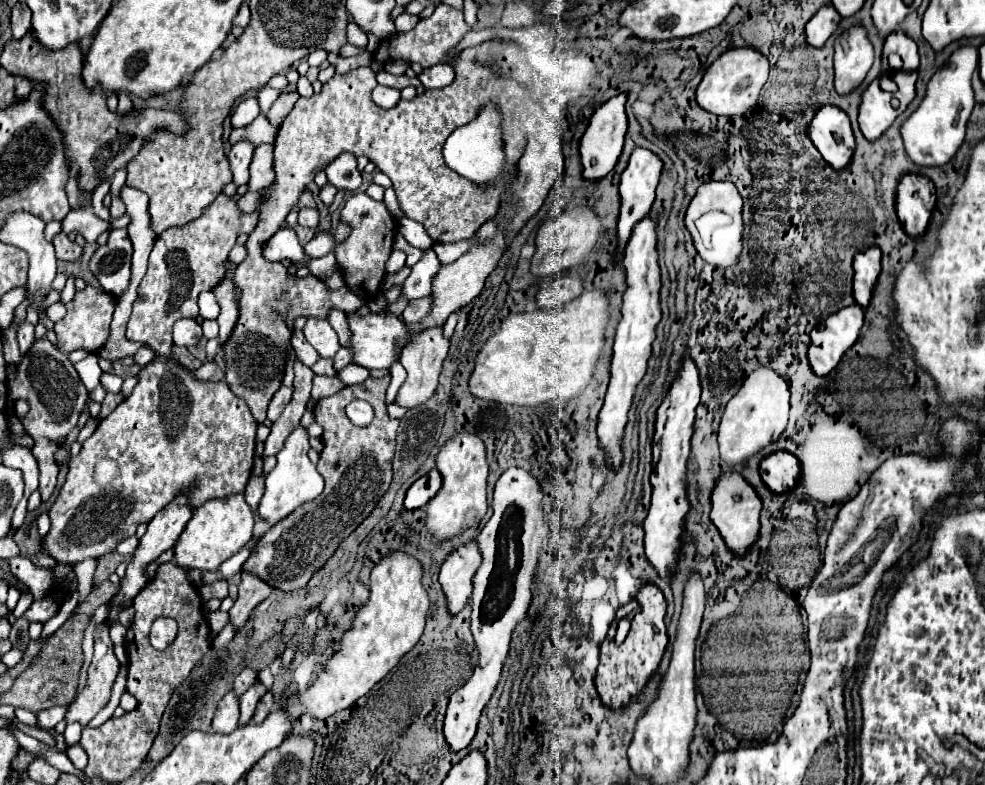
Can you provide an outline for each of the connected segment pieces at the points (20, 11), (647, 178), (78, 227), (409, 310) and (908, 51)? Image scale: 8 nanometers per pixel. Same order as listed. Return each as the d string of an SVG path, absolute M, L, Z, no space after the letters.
M17 2L11 8L11 28L13 28L13 38L21 40L29 30L31 30L31 10L27 8L27 4Z
M637 148L631 154L631 160L627 164L627 168L621 174L621 182L619 182L619 196L621 196L621 206L619 206L619 220L617 220L617 258L615 262L619 262L623 258L623 250L627 244L627 240L631 238L631 232L635 228L635 224L639 220L643 220L643 216L647 216L653 200L655 200L655 188L659 184L659 176L663 170L663 162L659 160L657 154L645 150L645 148Z
M93 209L71 210L62 221L62 230L66 234L76 232L80 234L88 243L96 242L98 236L111 231L109 222L97 218L93 214Z
M429 298L411 300L411 302L407 304L407 308L403 310L403 314L401 314L403 322L419 322L419 320L429 312L429 306L431 306L431 300L429 300Z
M895 30L895 32L891 32L891 36L885 38L885 48L883 48L883 62L885 62L885 66L887 66L887 54L889 52L895 52L895 54L901 56L905 70L919 68L917 44L903 30Z

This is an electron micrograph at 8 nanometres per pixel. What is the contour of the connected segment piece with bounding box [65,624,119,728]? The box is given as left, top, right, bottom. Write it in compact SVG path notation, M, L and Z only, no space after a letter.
M99 624L93 632L93 638L95 638L95 654L89 666L87 684L65 714L67 724L79 722L83 728L101 708L107 706L111 696L111 686L119 672L119 662L113 654L113 642L109 640L107 626Z

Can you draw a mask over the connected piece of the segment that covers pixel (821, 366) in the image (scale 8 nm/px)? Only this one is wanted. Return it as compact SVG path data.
M853 304L825 320L811 330L811 344L807 350L809 366L817 376L827 376L841 360L841 356L855 344L863 326L863 308Z

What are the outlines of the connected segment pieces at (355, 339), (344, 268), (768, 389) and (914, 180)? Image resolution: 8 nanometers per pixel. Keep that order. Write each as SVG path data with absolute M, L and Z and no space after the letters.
M347 312L347 322L349 322L349 332L351 332L351 342L349 348L353 350L351 362L363 368L391 368L395 362L395 340L399 336L405 336L407 330L403 328L403 322L395 314L387 316L375 316L375 314L365 314L361 316L359 312Z
M357 192L345 202L345 208L341 210L341 220L349 222L353 228L351 236L343 244L335 244L333 234L323 232L315 236L309 244L305 244L303 250L307 258L321 258L329 250L335 250L335 256L337 256L337 262L341 264L341 272L347 286L353 292L357 292L361 298L371 300L379 294L381 280L385 276L385 262L393 248L393 236L397 234L397 220L393 220L393 216L387 212L383 202L369 198L365 192Z
M765 366L753 370L745 378L733 400L727 402L725 412L721 416L719 424L721 458L731 466L743 464L749 456L763 450L769 442L777 440L779 434L785 430L787 420L789 420L789 388L785 378Z
M907 174L899 180L895 210L909 236L921 236L927 230L935 200L935 186L927 176Z

